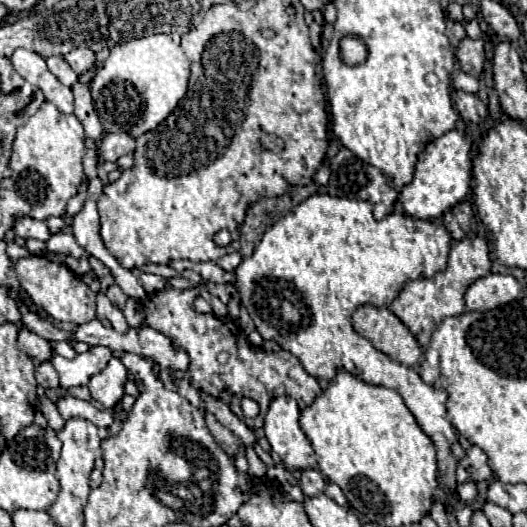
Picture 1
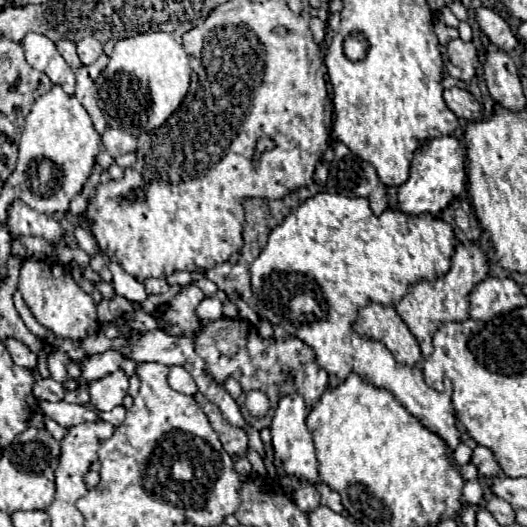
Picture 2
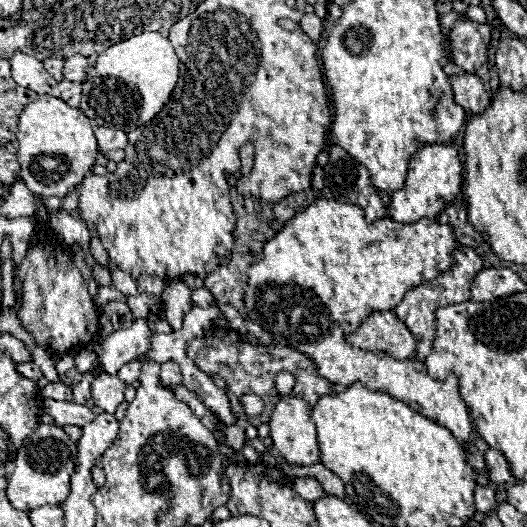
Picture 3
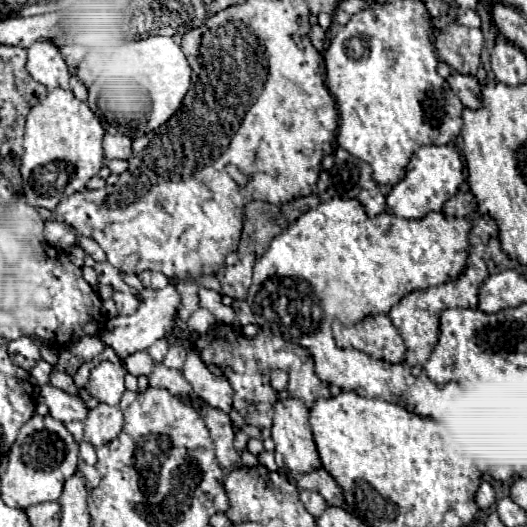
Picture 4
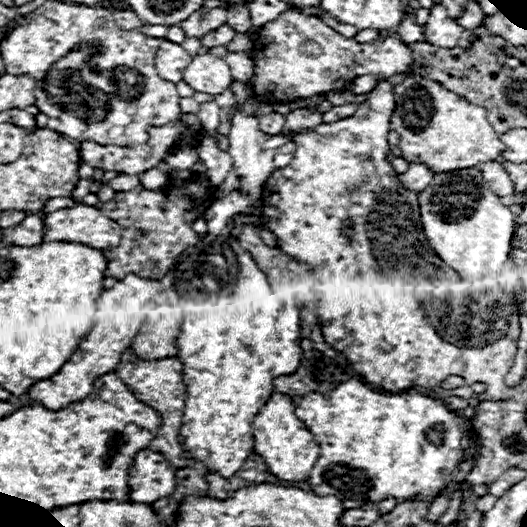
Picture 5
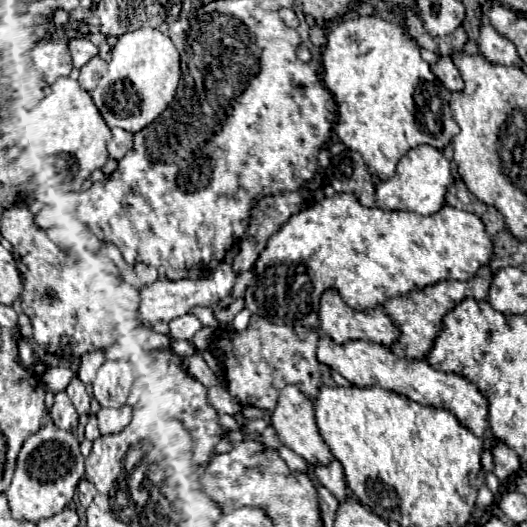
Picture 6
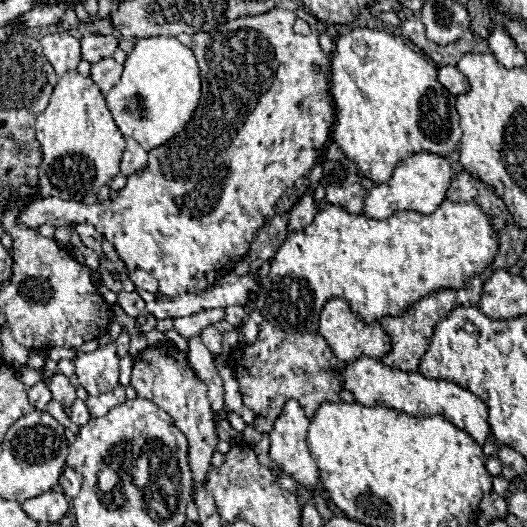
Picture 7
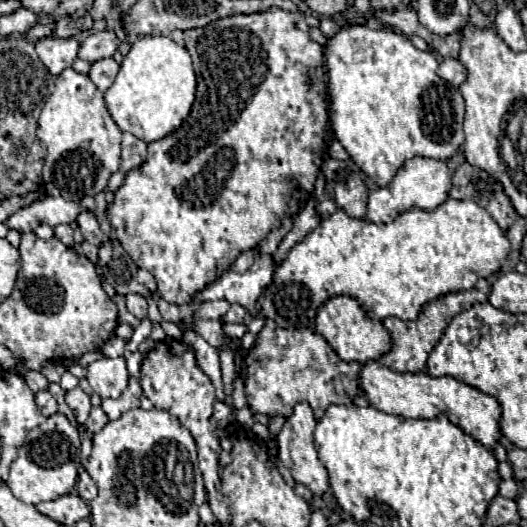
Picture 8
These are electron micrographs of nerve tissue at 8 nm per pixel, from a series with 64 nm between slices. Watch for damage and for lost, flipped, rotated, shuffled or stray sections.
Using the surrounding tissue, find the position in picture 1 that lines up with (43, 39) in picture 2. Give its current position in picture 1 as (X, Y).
(37, 51)

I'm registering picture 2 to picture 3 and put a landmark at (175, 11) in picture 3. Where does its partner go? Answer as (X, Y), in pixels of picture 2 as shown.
(188, 18)

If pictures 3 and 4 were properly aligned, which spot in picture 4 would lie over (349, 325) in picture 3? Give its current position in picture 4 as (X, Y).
(339, 321)

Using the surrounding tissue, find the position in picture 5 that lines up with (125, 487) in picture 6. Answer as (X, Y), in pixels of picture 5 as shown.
(107, 58)

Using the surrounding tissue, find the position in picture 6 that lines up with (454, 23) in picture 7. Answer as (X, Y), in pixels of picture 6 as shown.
(445, 11)

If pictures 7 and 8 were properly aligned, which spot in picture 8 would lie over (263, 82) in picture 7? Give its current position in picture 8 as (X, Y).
(257, 78)

